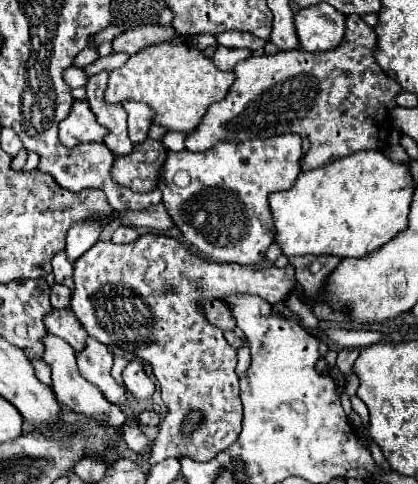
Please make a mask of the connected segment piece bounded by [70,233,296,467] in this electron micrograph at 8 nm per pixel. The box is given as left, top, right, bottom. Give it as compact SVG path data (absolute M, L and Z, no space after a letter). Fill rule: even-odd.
M142 235L136 243L128 245L116 245L112 241L98 241L94 247L90 247L76 263L74 263L74 291L70 299L70 307L76 315L76 319L84 325L90 337L96 337L104 345L116 345L144 361L148 361L154 369L156 379L160 381L162 389L162 401L166 405L166 417L160 423L158 439L152 445L148 463L154 467L162 459L188 455L196 461L210 461L232 445L240 435L240 423L242 423L242 403L238 397L238 375L234 373L236 367L236 349L232 349L224 341L224 331L210 325L202 311L198 309L200 299L216 299L222 293L252 293L260 295L268 303L280 303L290 295L296 287L296 277L292 265L286 265L286 269L278 267L264 267L264 269L250 269L236 263L214 263L204 261L196 257L188 247L184 247L180 241L166 237L166 235ZM200 355L226 355L228 357L214 357L214 359L192 359ZM200 409L204 411L204 421L200 423L198 431L184 437L180 433L184 417Z

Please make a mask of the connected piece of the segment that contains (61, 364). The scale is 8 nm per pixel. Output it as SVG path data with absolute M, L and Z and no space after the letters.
M46 335L46 337L42 337L42 341L44 341L44 355L42 355L42 359L50 365L50 369L52 369L52 389L54 389L54 393L56 393L56 399L62 403L62 405L66 405L66 407L70 407L70 409L74 409L74 411L82 411L82 413L86 413L86 415L92 415L92 417L96 417L106 429L120 429L122 425L124 425L124 421L126 421L126 415L120 411L120 407L118 405L112 405L110 401L106 401L106 397L100 393L100 389L96 387L96 385L92 385L92 383L88 383L82 375L80 375L80 371L78 371L78 367L76 367L76 355L74 355L74 349L64 341L64 339L60 339L60 337L56 337L56 335Z

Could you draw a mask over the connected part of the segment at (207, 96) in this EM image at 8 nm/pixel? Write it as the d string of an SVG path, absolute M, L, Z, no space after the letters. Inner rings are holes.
M158 43L130 55L130 59L120 69L114 69L110 73L106 101L142 101L156 111L154 121L158 125L166 125L170 131L192 131L202 121L206 109L226 97L232 83L234 71L216 69L214 61L206 57L200 49L186 43Z

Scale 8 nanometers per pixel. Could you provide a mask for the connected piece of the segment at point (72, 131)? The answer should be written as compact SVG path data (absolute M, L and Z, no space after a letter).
M74 101L68 117L60 123L60 141L64 147L76 147L80 143L102 143L106 129L96 121L88 101Z

